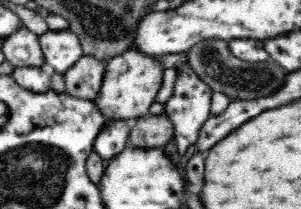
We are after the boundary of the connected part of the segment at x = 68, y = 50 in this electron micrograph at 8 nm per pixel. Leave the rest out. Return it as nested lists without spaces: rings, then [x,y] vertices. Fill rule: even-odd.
[[[71,30],[48,31],[39,36],[47,69],[64,75],[83,56],[80,39]]]

